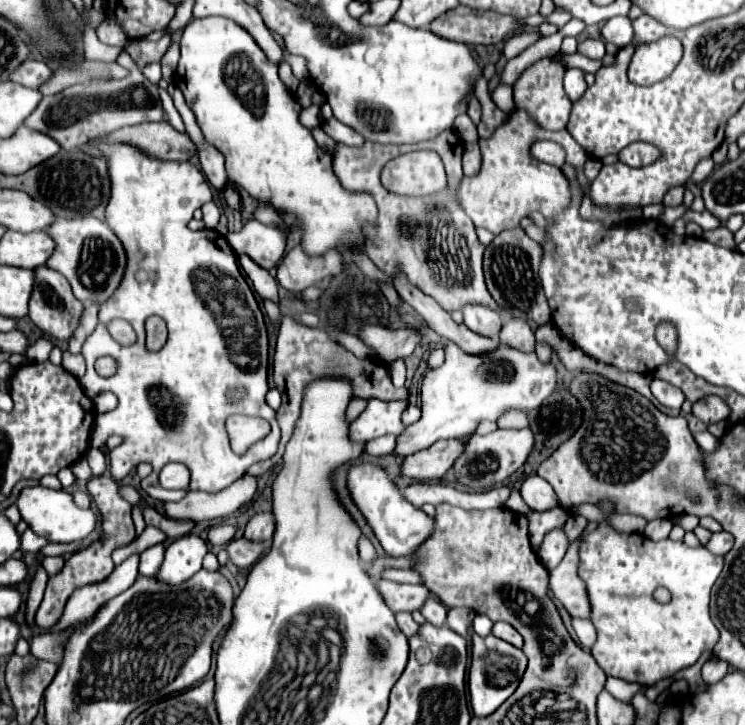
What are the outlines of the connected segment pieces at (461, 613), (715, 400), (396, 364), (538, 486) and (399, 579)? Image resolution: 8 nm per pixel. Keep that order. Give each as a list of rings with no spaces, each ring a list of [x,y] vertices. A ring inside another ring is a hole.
[[[455,607],[455,609],[449,609],[447,613],[447,627],[453,629],[455,633],[467,637],[469,631],[471,631],[471,621],[475,617],[475,611],[467,609],[467,607]]]
[[[711,395],[711,397],[705,397],[697,403],[693,403],[693,415],[699,421],[703,421],[705,425],[713,425],[719,421],[727,421],[729,407],[723,403],[723,399]]]
[[[399,359],[393,361],[393,363],[388,363],[387,367],[394,386],[397,388],[403,387],[406,381],[406,366],[404,360]]]
[[[531,475],[525,479],[521,487],[521,497],[533,511],[549,511],[559,505],[555,491],[539,475]]]
[[[393,567],[383,569],[381,579],[389,579],[389,581],[395,581],[395,583],[421,583],[421,579],[419,579],[419,575],[415,571],[393,569]]]

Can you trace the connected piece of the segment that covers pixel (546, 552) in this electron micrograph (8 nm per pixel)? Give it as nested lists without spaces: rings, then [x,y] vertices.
[[[553,529],[551,533],[545,535],[543,545],[541,545],[541,549],[539,549],[539,559],[541,559],[541,563],[543,563],[549,571],[555,569],[555,567],[561,563],[561,559],[563,559],[563,555],[565,555],[567,547],[569,547],[569,543],[567,543],[565,533],[563,533],[561,529]]]

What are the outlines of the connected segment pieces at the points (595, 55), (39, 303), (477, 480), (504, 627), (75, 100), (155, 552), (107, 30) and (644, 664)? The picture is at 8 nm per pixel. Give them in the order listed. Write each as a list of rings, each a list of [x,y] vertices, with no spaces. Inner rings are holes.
[[[587,39],[578,44],[577,50],[591,59],[602,59],[606,54],[605,44],[599,39]]]
[[[39,267],[37,275],[35,275],[35,289],[29,301],[29,317],[31,321],[49,337],[59,339],[59,341],[69,341],[75,333],[75,329],[79,327],[83,315],[83,303],[79,303],[79,299],[75,299],[71,285],[67,283],[67,279],[63,279],[63,275],[51,271],[49,267]]]
[[[497,429],[489,435],[473,435],[463,455],[453,465],[455,477],[457,481],[461,481],[463,485],[475,491],[489,489],[501,483],[503,479],[507,479],[509,475],[513,475],[527,461],[529,453],[533,451],[533,445],[535,445],[535,439],[531,429]]]
[[[497,621],[493,625],[493,635],[499,637],[499,639],[503,639],[503,641],[507,641],[507,643],[511,643],[511,645],[515,645],[515,647],[521,647],[523,645],[523,637],[509,623]]]
[[[121,61],[121,65],[131,71],[129,77],[91,81],[89,85],[71,85],[57,95],[45,97],[35,109],[35,115],[31,115],[25,125],[53,139],[59,139],[59,145],[65,151],[73,151],[87,145],[95,137],[109,135],[109,131],[117,131],[119,127],[137,125],[145,121],[163,121],[165,111],[159,99],[159,87],[151,83],[133,61]]]
[[[153,545],[153,547],[149,547],[147,551],[143,551],[143,553],[141,553],[139,573],[153,577],[153,575],[159,571],[161,563],[163,563],[163,551],[165,551],[163,545]]]
[[[105,17],[101,21],[101,25],[97,27],[97,37],[105,45],[127,45],[127,35],[123,35],[123,27],[119,27],[119,23],[115,23],[115,19],[111,17]]]
[[[599,521],[593,531],[581,537],[579,545],[579,577],[585,581],[591,603],[591,623],[597,629],[597,641],[591,647],[591,655],[599,667],[611,677],[653,685],[691,667],[705,651],[711,653],[719,641],[719,631],[709,615],[709,593],[721,569],[723,557],[707,551],[705,545],[689,547],[673,539],[651,541],[639,533],[619,533],[607,521]],[[657,587],[669,589],[669,603],[655,601],[653,593]]]

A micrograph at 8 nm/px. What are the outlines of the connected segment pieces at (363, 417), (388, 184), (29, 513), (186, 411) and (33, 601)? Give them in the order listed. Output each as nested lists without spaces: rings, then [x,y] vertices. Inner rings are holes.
[[[369,399],[365,411],[349,425],[349,439],[355,443],[369,443],[383,435],[401,435],[405,431],[405,423],[401,421],[401,413],[407,409],[407,401],[381,401],[381,399]]]
[[[415,151],[391,159],[381,171],[381,183],[387,191],[397,195],[409,195],[409,197],[435,195],[447,189],[447,177],[437,173],[437,157],[431,157],[431,151]]]
[[[27,487],[21,491],[19,499],[17,499],[17,507],[21,511],[21,517],[29,523],[29,527],[49,539],[51,543],[71,543],[71,541],[81,541],[85,539],[89,533],[93,533],[93,529],[99,523],[99,511],[95,507],[87,507],[81,509],[75,501],[73,495],[67,491],[55,491],[55,489],[47,489],[47,487]]]
[[[97,143],[97,149],[107,161],[109,179],[111,179],[111,197],[105,211],[105,219],[107,225],[113,229],[113,233],[123,241],[123,247],[127,251],[127,271],[115,295],[107,303],[103,303],[103,307],[99,307],[99,325],[87,337],[81,349],[87,361],[87,373],[79,381],[85,395],[93,399],[103,391],[113,389],[113,393],[119,397],[119,405],[111,413],[99,413],[95,417],[91,429],[91,447],[103,449],[111,435],[123,435],[123,443],[109,453],[111,475],[117,481],[121,481],[131,471],[131,467],[137,467],[139,461],[151,463],[155,473],[159,473],[165,463],[177,461],[187,465],[187,469],[191,471],[189,489],[199,489],[209,493],[221,491],[227,485],[241,479],[253,463],[273,457],[277,453],[277,445],[281,437],[275,411],[265,401],[265,395],[269,391],[267,385],[269,361],[267,361],[267,327],[261,309],[255,301],[253,291],[249,289],[247,281],[239,271],[237,255],[227,243],[227,239],[212,229],[198,231],[187,229],[193,211],[211,199],[211,189],[207,185],[207,179],[195,165],[151,159],[151,155],[147,155],[145,151],[129,147],[129,143]],[[151,315],[161,317],[169,329],[169,339],[165,347],[155,353],[145,349],[145,321]],[[111,317],[121,317],[133,325],[137,333],[137,341],[133,345],[123,347],[111,337],[111,333],[107,331],[107,323],[111,321]],[[219,323],[229,323],[229,339],[237,341],[237,345],[243,347],[239,351],[243,355],[235,355],[229,351]],[[103,355],[111,355],[117,359],[119,363],[117,373],[131,373],[131,375],[113,375],[113,377],[127,377],[127,379],[117,379],[115,385],[111,385],[111,377],[101,379],[93,371],[93,363]],[[235,389],[245,389],[245,399],[231,401],[229,391]],[[231,415],[263,417],[271,423],[271,433],[259,443],[255,443],[243,457],[235,455],[225,429],[225,421]]]
[[[39,567],[39,571],[35,573],[33,581],[29,585],[29,593],[26,601],[26,621],[31,625],[33,631],[37,631],[35,627],[34,616],[43,599],[43,595],[47,586],[49,576],[43,567]]]

